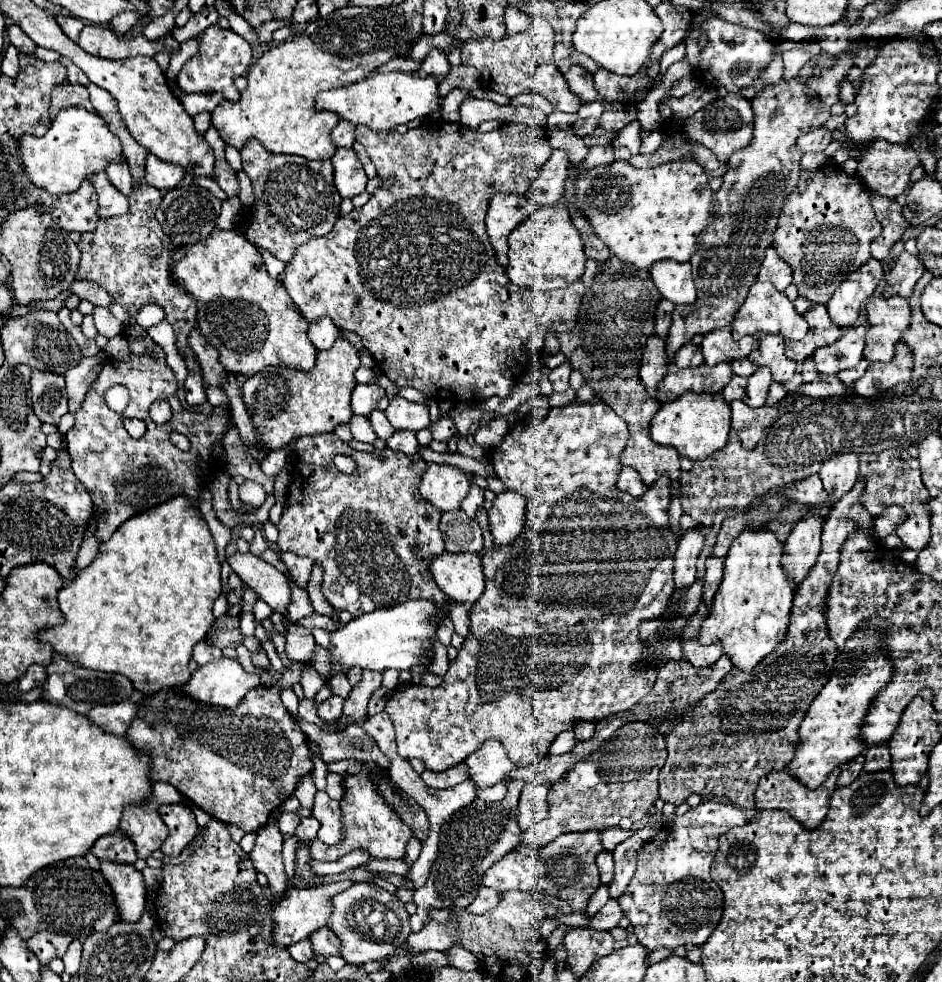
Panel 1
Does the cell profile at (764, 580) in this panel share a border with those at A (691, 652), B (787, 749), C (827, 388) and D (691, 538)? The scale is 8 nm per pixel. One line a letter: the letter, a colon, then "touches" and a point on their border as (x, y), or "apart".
A: touches (709, 645)
B: touches (777, 645)
C: apart
D: apart

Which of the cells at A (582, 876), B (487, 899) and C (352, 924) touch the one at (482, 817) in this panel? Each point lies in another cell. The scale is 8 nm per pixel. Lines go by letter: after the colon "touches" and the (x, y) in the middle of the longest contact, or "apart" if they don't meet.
A: touches (497, 861)
B: touches (475, 897)
C: touches (410, 924)

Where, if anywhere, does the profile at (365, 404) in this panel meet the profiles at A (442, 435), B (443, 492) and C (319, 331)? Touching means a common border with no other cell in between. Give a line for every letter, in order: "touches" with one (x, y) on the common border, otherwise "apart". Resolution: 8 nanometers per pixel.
A: apart
B: apart
C: apart

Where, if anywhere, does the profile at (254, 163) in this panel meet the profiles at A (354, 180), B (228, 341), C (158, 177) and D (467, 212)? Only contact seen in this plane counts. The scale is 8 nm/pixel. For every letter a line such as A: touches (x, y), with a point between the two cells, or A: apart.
A: touches (333, 179)
B: touches (247, 240)
C: apart
D: touches (314, 237)

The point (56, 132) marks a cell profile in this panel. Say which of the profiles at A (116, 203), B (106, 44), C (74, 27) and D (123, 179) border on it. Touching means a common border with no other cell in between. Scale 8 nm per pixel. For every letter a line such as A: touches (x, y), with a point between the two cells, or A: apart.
A: touches (96, 172)
B: apart
C: apart
D: touches (114, 161)

